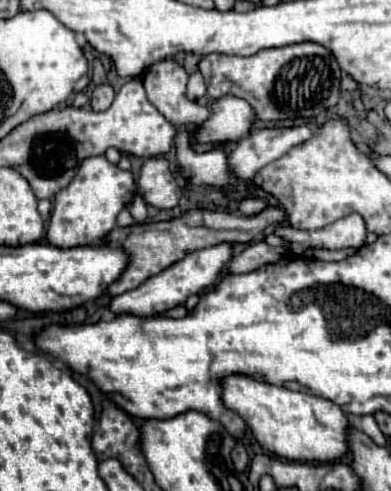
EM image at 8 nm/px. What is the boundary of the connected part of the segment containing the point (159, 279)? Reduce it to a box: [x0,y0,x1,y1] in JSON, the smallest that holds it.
[111,241,233,317]

